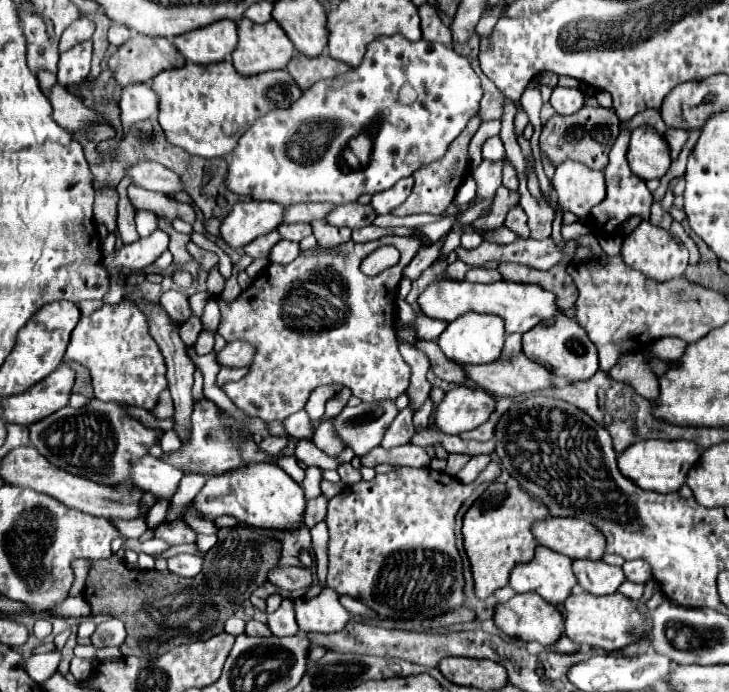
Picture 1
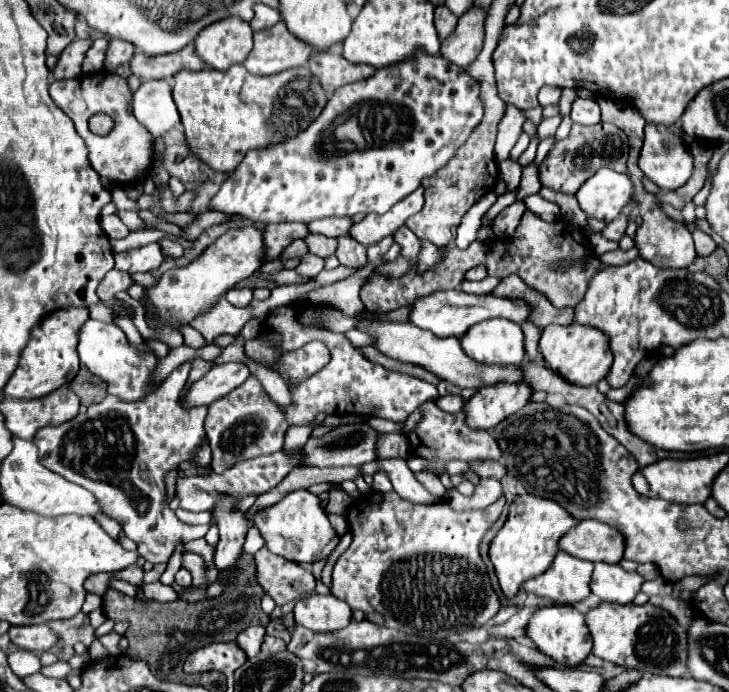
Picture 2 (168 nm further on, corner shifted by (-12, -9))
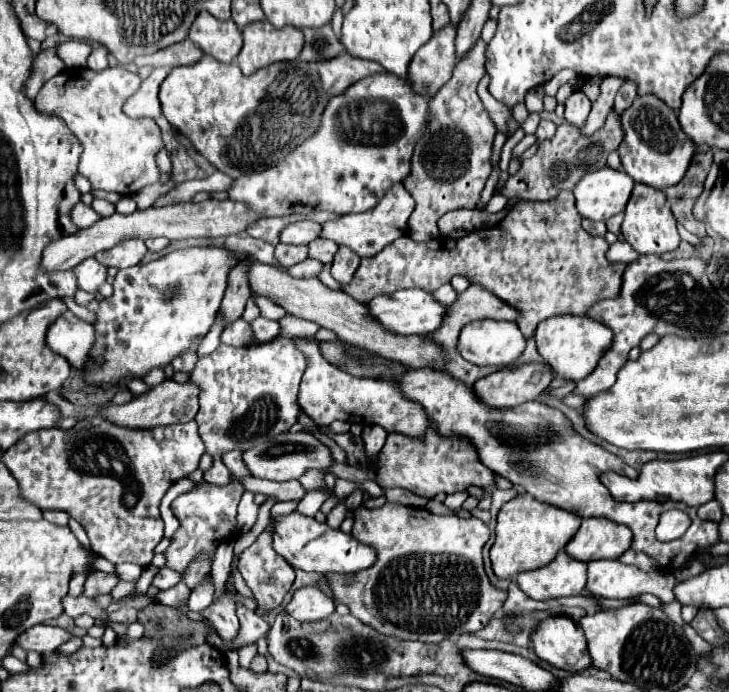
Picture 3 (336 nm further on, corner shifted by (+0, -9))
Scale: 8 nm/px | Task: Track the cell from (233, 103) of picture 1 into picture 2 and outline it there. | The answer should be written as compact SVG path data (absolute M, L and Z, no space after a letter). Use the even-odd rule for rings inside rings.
M242 64L234 66L234 74L214 68L204 68L200 72L182 70L174 76L172 96L192 152L210 168L222 172L236 170L248 150L260 150L260 146L268 146L268 142L284 142L284 138L292 138L292 134L300 134L300 130L306 130L320 116L328 100L324 88L308 70L308 66L290 68L272 76L254 76Z

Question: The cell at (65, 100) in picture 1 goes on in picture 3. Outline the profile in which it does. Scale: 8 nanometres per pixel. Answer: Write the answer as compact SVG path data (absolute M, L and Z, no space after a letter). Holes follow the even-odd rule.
M124 66L106 70L64 70L48 80L36 96L36 108L60 116L82 146L78 172L90 180L92 188L134 194L148 184L158 182L156 152L162 148L160 128L154 120L132 120L124 116L124 102L138 90L140 76Z

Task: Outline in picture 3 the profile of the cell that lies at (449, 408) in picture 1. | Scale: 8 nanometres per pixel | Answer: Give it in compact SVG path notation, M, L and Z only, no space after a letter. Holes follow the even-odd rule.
M520 364L492 372L474 384L476 398L488 408L512 408L536 400L548 388L552 376L544 364Z

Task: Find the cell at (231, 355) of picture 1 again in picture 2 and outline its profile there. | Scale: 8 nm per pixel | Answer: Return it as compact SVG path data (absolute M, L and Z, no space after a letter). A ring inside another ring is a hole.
M226 362L210 368L206 376L196 380L180 398L180 406L184 410L192 410L196 406L208 406L224 394L232 392L248 378L250 370L242 362Z

